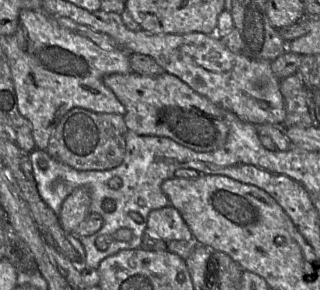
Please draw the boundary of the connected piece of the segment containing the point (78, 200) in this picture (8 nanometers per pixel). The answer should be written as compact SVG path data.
M87 187L76 188L63 202L59 222L65 233L73 233L90 214L90 192Z

